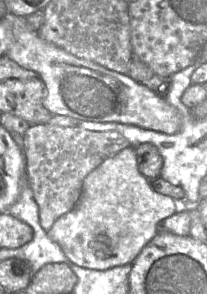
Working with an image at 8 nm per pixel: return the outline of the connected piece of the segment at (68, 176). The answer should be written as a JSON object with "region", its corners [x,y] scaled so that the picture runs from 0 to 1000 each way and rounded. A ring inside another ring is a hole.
{"region":[[[251,422],[145,425],[106,459],[126,622],[155,639],[203,776],[232,793],[266,752],[377,694],[401,616],[507,541],[633,497],[565,446],[435,446]]]}

